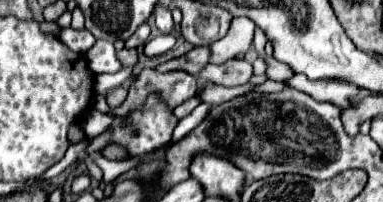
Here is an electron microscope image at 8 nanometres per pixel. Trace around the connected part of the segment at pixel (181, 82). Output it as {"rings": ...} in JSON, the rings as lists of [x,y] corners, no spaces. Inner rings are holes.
{"rings":[[[153,68],[143,70],[137,80],[131,84],[127,100],[115,110],[115,114],[125,116],[131,110],[137,110],[139,104],[135,104],[135,94],[141,102],[145,102],[151,94],[157,94],[159,100],[167,108],[175,108],[197,94],[197,78],[193,74],[187,74],[183,70],[173,72],[159,72]]]}

